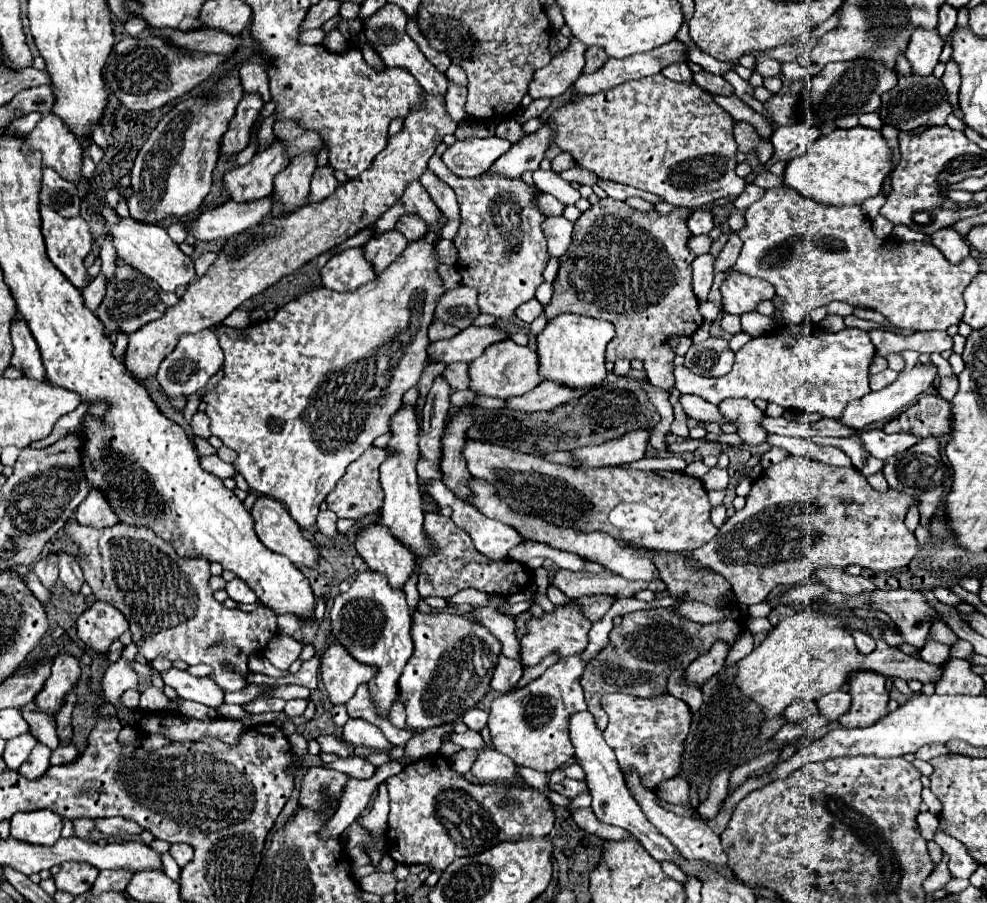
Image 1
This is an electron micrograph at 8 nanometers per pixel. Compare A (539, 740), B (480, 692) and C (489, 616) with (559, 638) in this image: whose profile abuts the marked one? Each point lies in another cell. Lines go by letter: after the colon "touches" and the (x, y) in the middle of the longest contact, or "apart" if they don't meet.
A: touches (569, 655)
B: apart
C: touches (521, 652)

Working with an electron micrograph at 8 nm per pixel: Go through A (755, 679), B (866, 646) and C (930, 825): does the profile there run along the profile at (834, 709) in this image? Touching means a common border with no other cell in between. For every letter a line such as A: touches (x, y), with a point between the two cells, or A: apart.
A: touches (830, 693)
B: apart
C: apart

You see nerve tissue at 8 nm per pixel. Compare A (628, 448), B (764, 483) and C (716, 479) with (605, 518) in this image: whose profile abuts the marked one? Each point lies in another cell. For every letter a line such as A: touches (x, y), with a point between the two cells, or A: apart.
A: touches (596, 467)
B: touches (705, 543)
C: touches (703, 486)

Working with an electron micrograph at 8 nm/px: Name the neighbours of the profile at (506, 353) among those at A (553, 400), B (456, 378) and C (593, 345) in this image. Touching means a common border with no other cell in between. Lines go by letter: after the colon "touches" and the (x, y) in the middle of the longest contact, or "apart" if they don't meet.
A: touches (524, 392)
B: touches (468, 375)
C: touches (538, 367)

